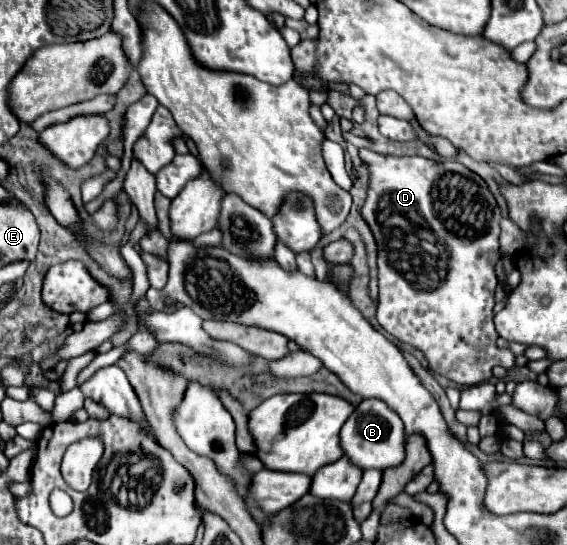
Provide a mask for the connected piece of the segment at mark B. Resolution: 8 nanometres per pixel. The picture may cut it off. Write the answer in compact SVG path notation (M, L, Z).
M372 398L372 400L364 400L362 404L358 404L354 414L342 426L340 436L342 436L344 454L350 456L350 460L362 470L368 470L368 468L386 470L390 466L398 466L404 460L406 434L404 434L402 420L398 418L398 414L394 414L392 408L388 408L380 400Z

